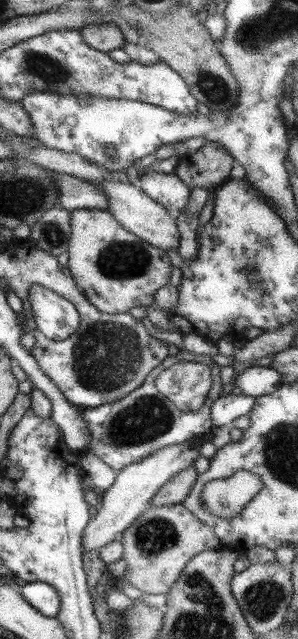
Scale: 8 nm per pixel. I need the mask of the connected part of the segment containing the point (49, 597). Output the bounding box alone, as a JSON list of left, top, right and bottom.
[16,582,59,618]

